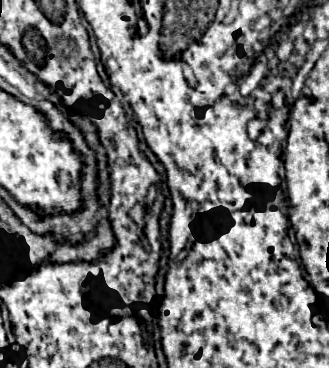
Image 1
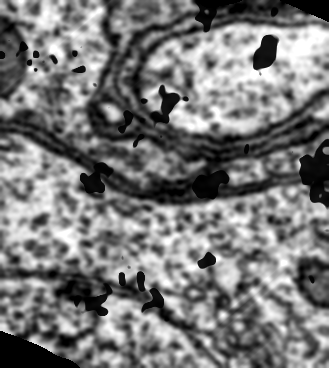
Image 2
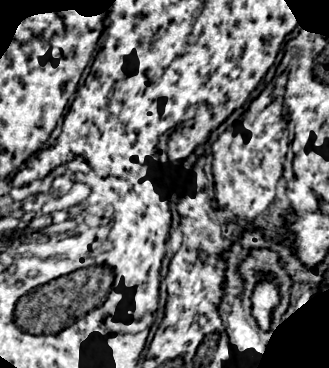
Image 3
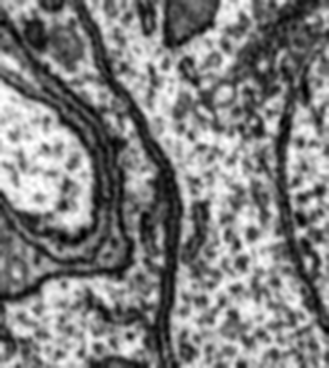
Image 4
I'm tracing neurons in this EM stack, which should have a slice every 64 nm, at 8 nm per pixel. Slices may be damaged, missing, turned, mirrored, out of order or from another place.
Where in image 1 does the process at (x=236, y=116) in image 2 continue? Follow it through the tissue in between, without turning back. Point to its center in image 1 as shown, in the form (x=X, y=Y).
(x=38, y=167)

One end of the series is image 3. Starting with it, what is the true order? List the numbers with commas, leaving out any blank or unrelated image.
3, 1, 4, 2

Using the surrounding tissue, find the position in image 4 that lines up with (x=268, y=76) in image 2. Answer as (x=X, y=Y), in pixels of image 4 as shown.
(x=24, y=132)

